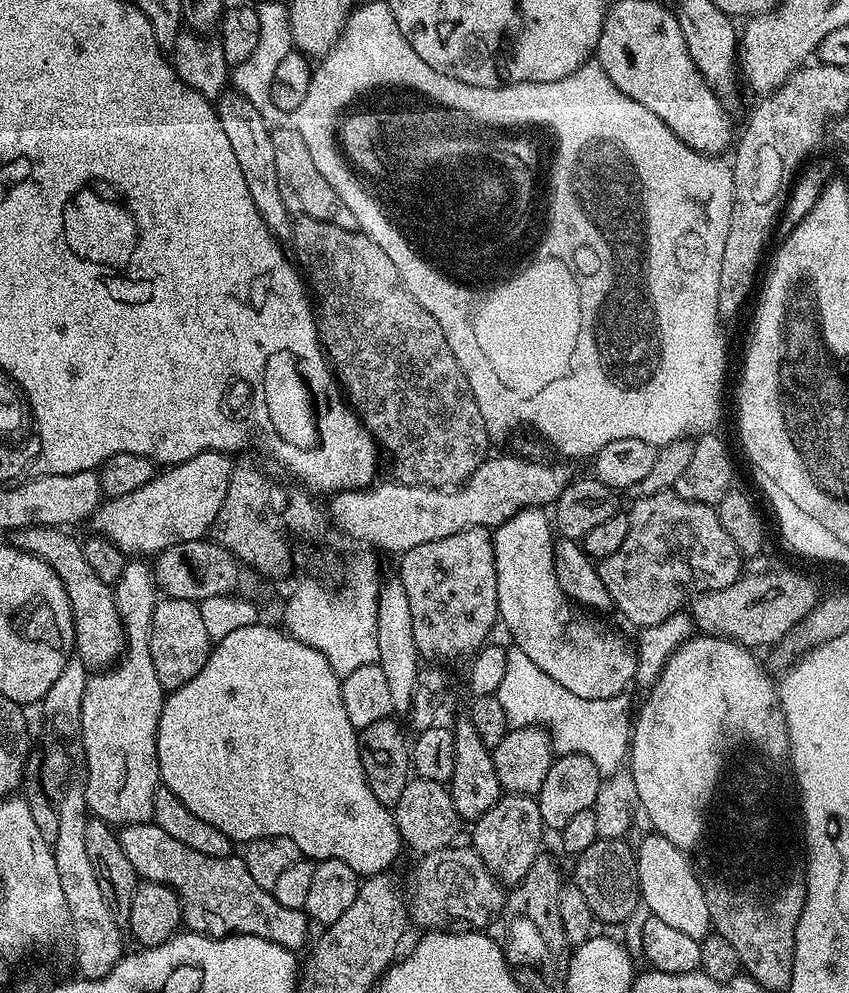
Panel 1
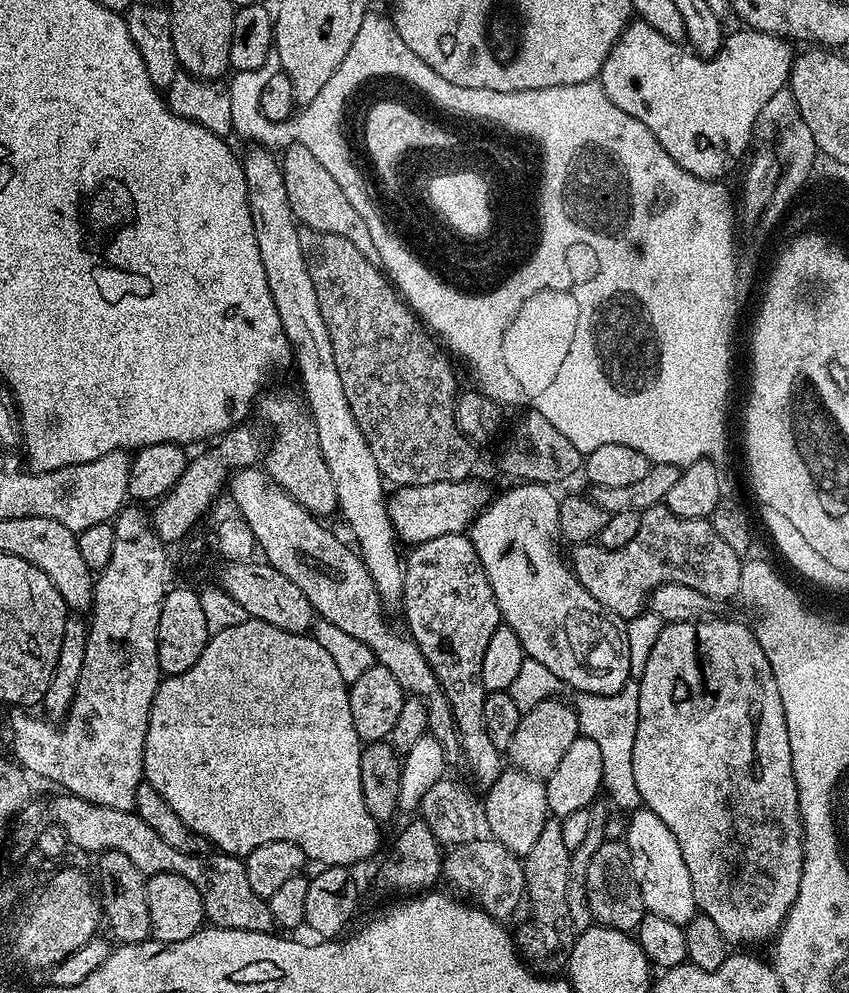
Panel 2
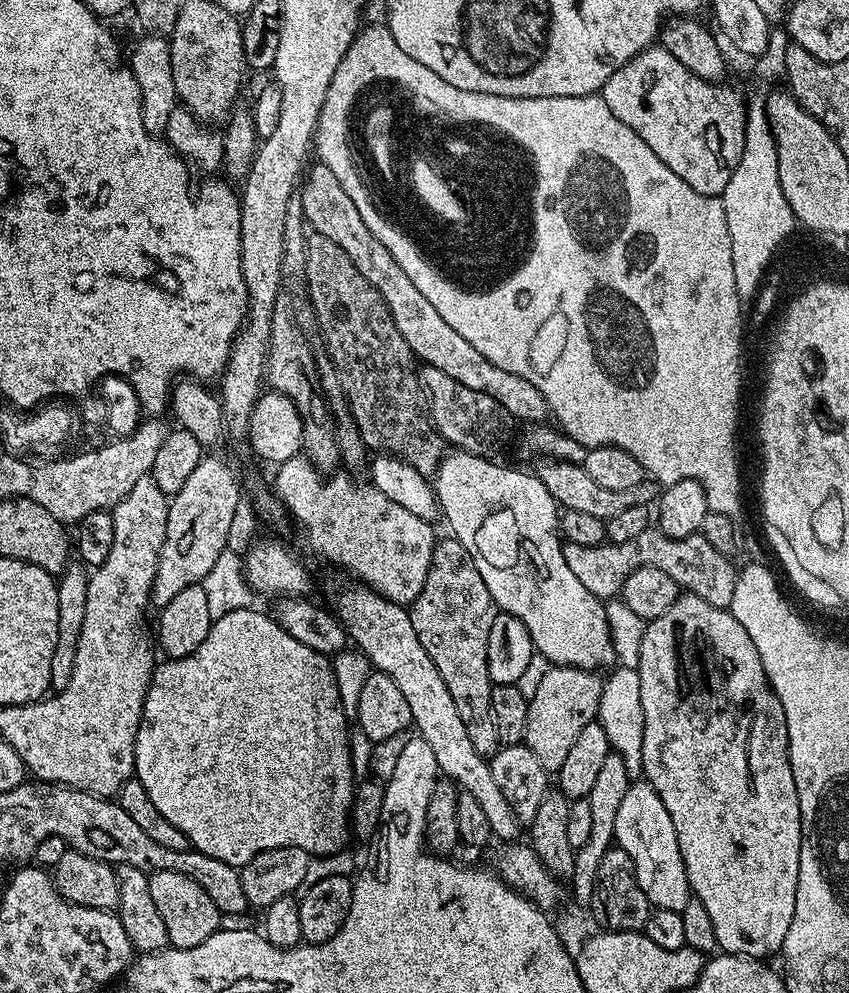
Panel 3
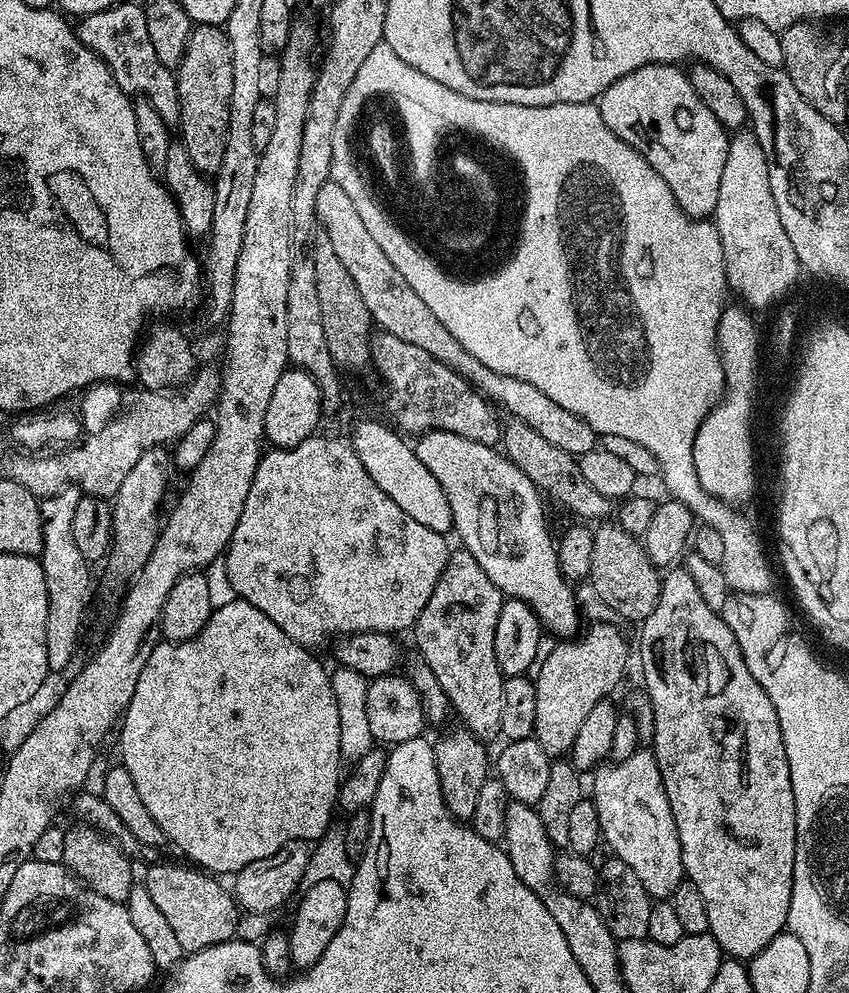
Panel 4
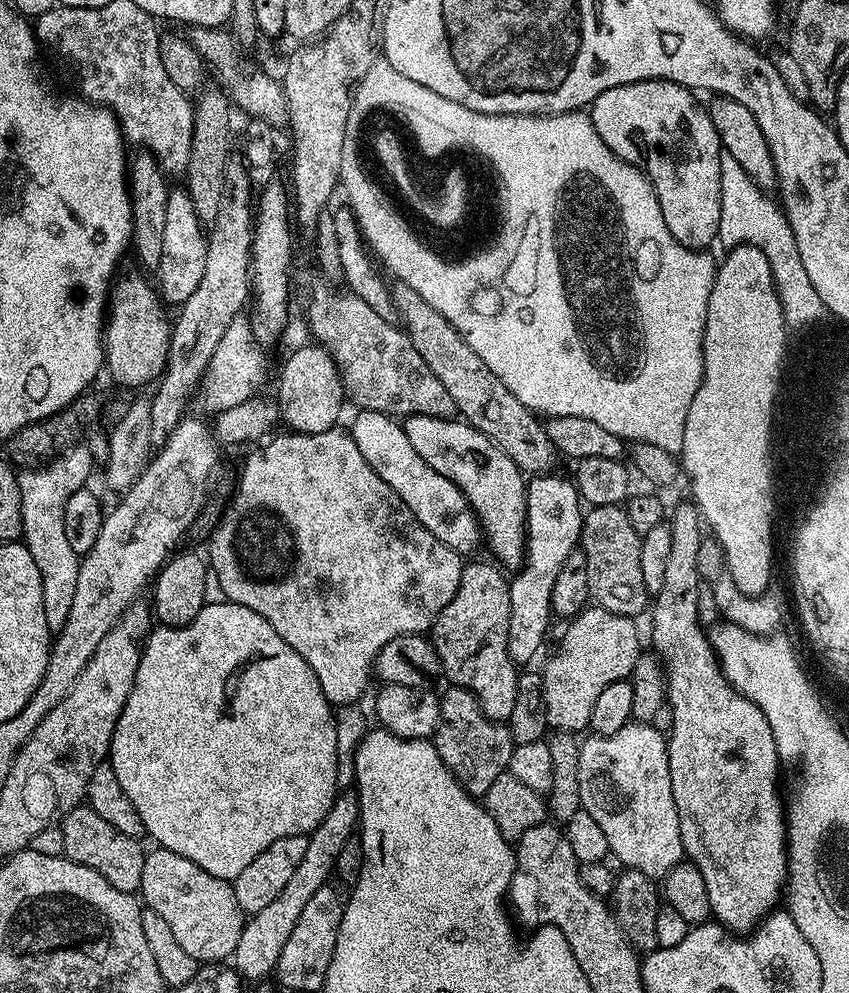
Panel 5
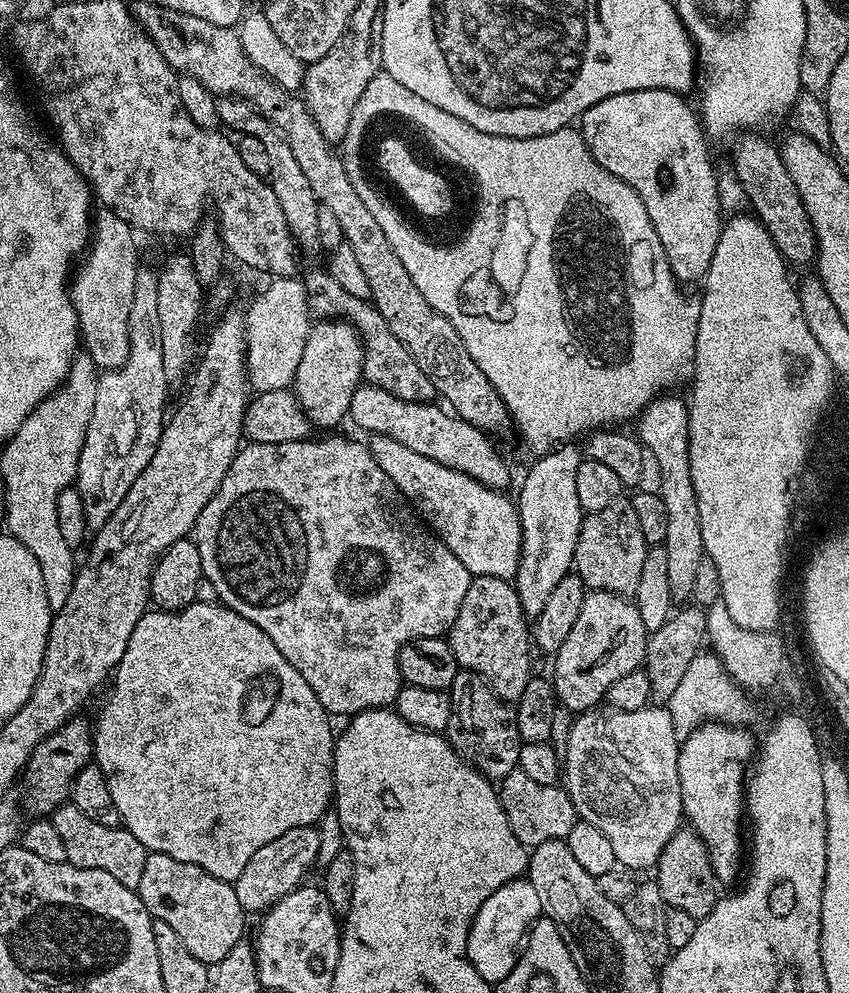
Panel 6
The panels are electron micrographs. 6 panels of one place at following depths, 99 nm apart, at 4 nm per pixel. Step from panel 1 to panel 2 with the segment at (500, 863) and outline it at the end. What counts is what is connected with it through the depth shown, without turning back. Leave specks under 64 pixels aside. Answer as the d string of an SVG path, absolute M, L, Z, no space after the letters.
M509 767L498 778L498 782L494 782L494 786L487 788L485 796L488 797L484 804L482 800L482 820L486 828L492 831L489 832L491 839L502 842L502 846L516 856L527 856L538 834L542 834L542 826L546 826L550 819L544 781Z

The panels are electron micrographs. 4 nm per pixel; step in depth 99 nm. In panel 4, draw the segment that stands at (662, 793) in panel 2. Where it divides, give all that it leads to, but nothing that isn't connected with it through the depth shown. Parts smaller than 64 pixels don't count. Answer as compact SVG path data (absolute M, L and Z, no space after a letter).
M673 566L663 573L658 606L654 606L654 614L647 616L639 628L640 668L644 671L642 688L652 704L650 751L658 762L658 770L662 774L662 786L666 790L666 798L674 814L674 822L682 846L684 874L687 880L694 886L698 886L698 894L702 894L702 902L706 902L708 932L718 942L721 953L741 962L748 962L759 954L779 932L787 929L790 898L794 886L796 811L794 810L794 790L790 786L790 762L786 758L786 746L782 742L782 726L778 722L778 710L774 710L774 702L770 702L766 690L758 686L754 674L750 674L750 666L746 666L746 658L742 658L742 650L734 638L734 630L726 626L723 615L717 609L706 606L701 591L698 590L694 579L684 566Z

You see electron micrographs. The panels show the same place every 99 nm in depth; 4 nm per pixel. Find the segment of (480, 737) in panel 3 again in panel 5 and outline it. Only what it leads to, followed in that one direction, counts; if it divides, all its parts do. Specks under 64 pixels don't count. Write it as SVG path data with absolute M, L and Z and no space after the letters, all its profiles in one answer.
M487 563L464 564L460 585L454 598L446 602L446 606L437 614L431 626L430 641L440 659L440 672L444 676L448 675L447 683L470 690L480 703L486 718L507 722L510 718L510 710L514 708L514 697L518 695L518 665L510 658L506 646L510 622L510 590L508 589L510 580L507 575L503 576L505 573L495 563Z

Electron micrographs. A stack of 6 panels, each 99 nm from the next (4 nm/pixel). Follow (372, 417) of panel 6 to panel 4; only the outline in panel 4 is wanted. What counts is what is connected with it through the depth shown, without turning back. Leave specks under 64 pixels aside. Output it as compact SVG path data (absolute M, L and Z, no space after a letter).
M446 430L423 433L417 440L420 441L414 444L416 457L426 470L430 470L430 474L434 474L434 478L438 478L446 494L446 502L450 502L455 535L460 535L464 543L461 545L474 554L478 566L486 570L486 578L490 578L490 582L494 582L505 597L529 604L541 625L560 636L556 638L575 637L582 624L581 611L573 585L560 572L556 540L548 533L548 520L544 517L545 501L534 482L530 482L530 478L526 478L526 474L522 474L522 470L518 470L518 466L514 466L514 462L510 462L503 451L493 445L474 442L470 438L462 438L462 434L450 434Z

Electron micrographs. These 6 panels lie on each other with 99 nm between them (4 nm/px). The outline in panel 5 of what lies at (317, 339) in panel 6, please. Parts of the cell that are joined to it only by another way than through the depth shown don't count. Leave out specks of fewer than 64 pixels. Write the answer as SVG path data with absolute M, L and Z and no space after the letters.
M308 342L308 345L306 345L305 348L294 349L293 352L285 358L284 365L282 365L280 368L280 389L278 389L277 392L274 392L274 396L280 405L281 421L283 421L285 425L288 423L290 426L289 429L291 429L292 432L305 432L306 434L322 434L326 430L337 427L338 421L336 421L336 419L338 419L340 416L340 407L342 407L343 404L346 404L344 387L340 381L340 375L336 369L336 363L332 361L332 355L330 355L325 348L321 348L312 342Z

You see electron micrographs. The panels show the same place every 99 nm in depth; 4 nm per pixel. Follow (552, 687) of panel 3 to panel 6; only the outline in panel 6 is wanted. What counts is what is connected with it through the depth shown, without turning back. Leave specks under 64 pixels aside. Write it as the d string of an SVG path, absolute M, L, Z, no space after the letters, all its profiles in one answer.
M589 591L582 602L582 614L578 614L566 642L554 654L556 665L550 679L556 687L557 701L573 714L595 709L618 678L643 665L649 635L642 614L629 597Z

